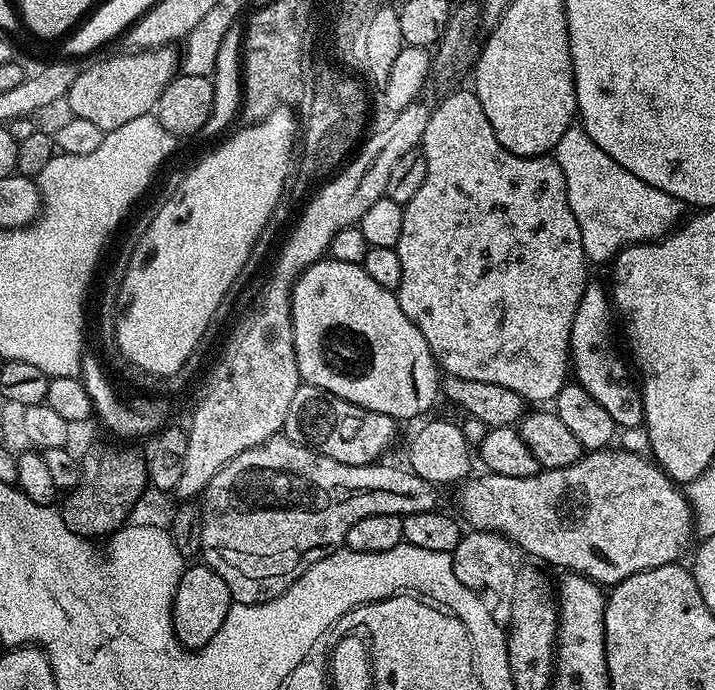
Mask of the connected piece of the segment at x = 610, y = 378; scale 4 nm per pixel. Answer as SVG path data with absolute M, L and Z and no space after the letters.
M596 282L589 283L584 289L582 298L578 302L578 310L574 314L574 322L570 330L570 342L568 350L570 353L570 368L574 373L575 383L582 385L592 397L614 418L617 429L639 428L644 423L644 403L639 387L635 383L628 384L628 368L612 341L612 316L614 320L614 305L609 293L604 292L596 285Z

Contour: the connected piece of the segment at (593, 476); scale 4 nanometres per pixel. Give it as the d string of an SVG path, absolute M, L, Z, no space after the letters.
M620 446L589 451L570 466L546 468L526 478L483 475L463 481L458 488L458 516L469 529L498 532L512 540L521 553L529 552L536 560L564 568L565 573L578 572L601 586L615 586L639 572L677 563L688 548L688 539L694 536L692 505L687 495L655 460Z

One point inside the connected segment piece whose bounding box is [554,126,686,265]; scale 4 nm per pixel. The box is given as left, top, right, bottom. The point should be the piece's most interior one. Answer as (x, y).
(613, 209)

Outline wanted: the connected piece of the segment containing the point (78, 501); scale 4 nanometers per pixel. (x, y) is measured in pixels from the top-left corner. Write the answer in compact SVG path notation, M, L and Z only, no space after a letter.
M102 446L90 453L86 460L84 458L85 468L80 473L80 479L75 487L65 495L67 498L64 504L62 502L60 506L63 521L69 527L71 533L85 538L112 535L113 532L124 526L129 519L133 504L139 500L139 496L147 489L149 485L148 467L143 455L137 449L136 451L130 449L132 448L130 446L122 447L126 448L106 448Z

